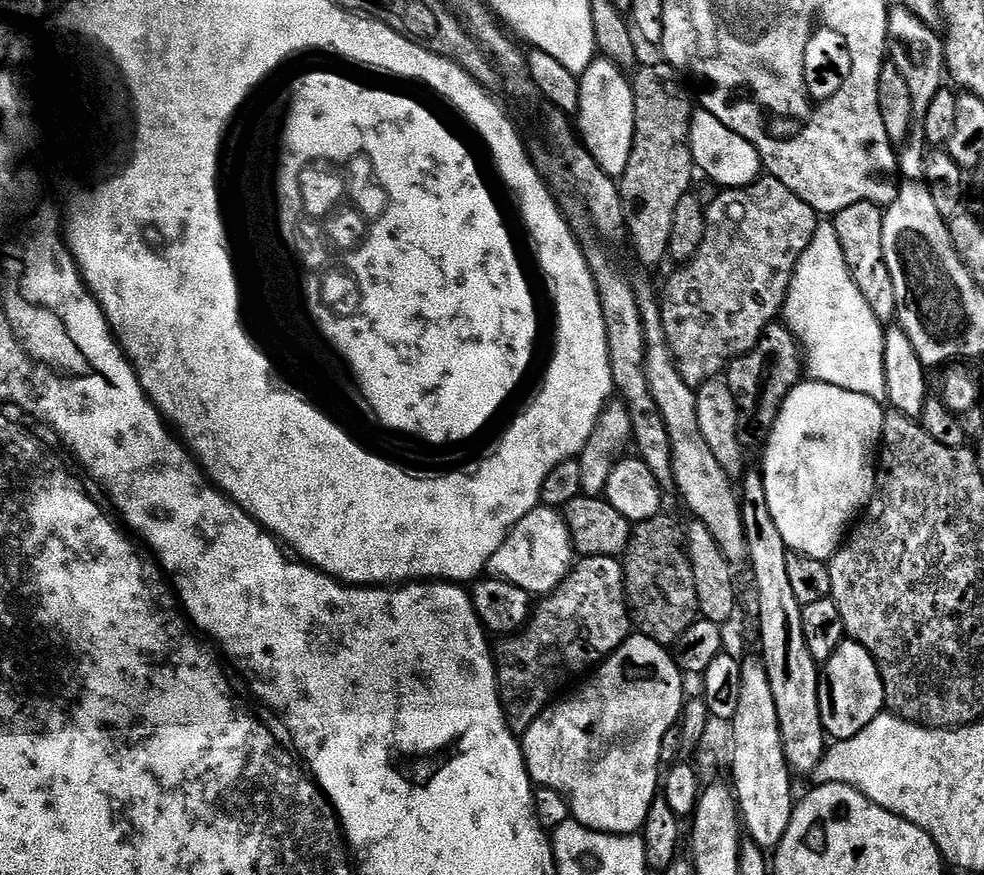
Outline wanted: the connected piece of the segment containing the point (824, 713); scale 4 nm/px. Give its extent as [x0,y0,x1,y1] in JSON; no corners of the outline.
[820,638,885,741]

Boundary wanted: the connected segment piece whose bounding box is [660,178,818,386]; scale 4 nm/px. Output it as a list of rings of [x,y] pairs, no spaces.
[[[761,178],[745,188],[730,188],[719,195],[704,212],[705,232],[700,248],[690,263],[679,269],[681,272],[669,278],[660,304],[664,336],[676,355],[674,363],[680,376],[689,386],[713,379],[725,371],[733,358],[755,348],[765,329],[781,315],[796,260],[811,242],[818,223],[818,213],[810,205],[771,178]]]

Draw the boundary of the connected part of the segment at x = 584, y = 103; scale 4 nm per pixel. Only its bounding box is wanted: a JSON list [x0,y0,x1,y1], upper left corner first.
[578,58,637,170]

